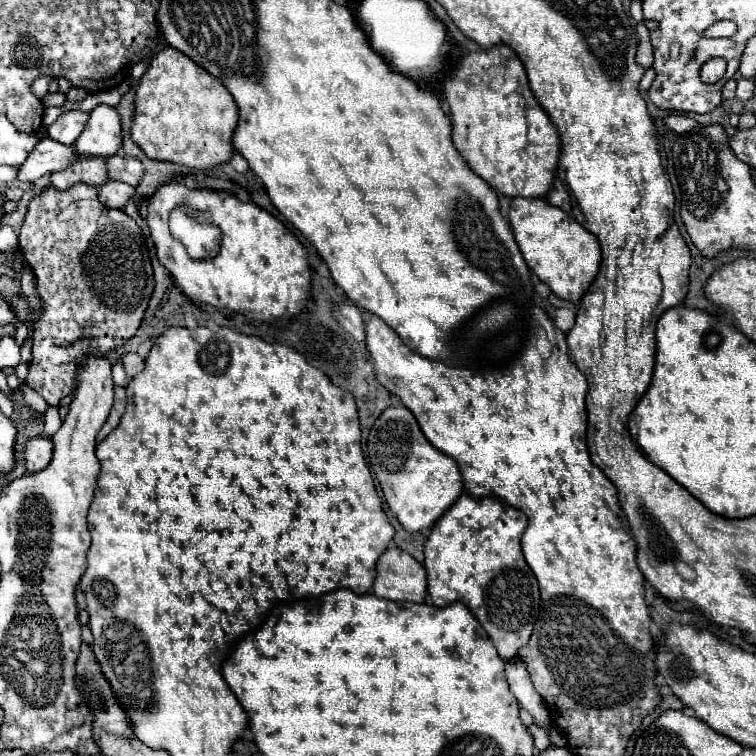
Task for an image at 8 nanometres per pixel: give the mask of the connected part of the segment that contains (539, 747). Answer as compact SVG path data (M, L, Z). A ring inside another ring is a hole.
M529 725L527 729L529 729L529 733L531 733L533 741L535 741L535 751L537 751L537 753L549 747L549 735L547 735L543 729L539 729L537 725Z

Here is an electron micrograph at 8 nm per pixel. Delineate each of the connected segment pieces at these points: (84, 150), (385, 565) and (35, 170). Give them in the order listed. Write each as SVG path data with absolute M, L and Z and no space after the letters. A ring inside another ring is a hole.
M97 105L85 123L83 133L75 139L73 147L83 157L111 157L121 147L121 123L119 115L109 105Z
M393 543L383 551L383 555L377 561L375 567L375 583L373 583L373 593L383 599L391 601L413 601L413 603L423 603L427 595L427 581L425 581L425 569L405 551L395 547Z
M43 137L33 153L25 159L25 163L17 169L17 181L37 181L47 173L55 173L65 169L77 159L77 153L71 145L61 145L51 137Z

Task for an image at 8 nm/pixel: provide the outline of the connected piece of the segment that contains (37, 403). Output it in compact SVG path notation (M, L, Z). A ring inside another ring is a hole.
M21 385L19 393L21 393L21 401L23 401L25 407L29 407L29 409L33 409L33 411L37 411L37 413L45 413L45 411L47 411L49 405L47 405L45 399L43 399L39 393L35 393L31 387Z

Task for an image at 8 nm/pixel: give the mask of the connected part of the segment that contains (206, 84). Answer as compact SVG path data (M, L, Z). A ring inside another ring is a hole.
M171 45L157 51L135 87L131 139L147 157L195 169L211 169L233 155L231 135L237 125L237 105L225 85L197 67Z

